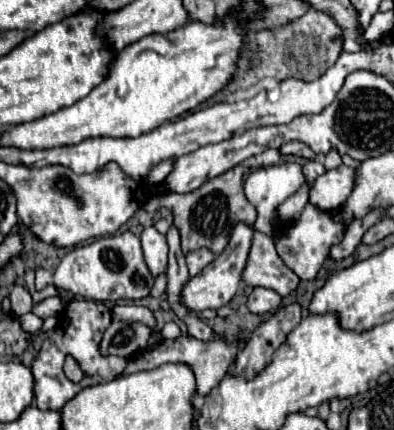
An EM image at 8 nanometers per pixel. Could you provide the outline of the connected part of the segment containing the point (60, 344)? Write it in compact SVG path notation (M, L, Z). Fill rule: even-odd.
M73 300L69 302L69 308L59 314L57 328L49 334L49 338L43 342L39 356L31 364L31 372L35 376L35 404L41 410L61 410L67 400L75 398L83 388L95 386L101 382L109 382L123 374L123 368L127 366L127 358L123 356L103 356L99 352L99 340L103 338L103 332L111 324L111 308L107 308L103 302L93 300ZM71 354L79 366L85 372L85 378L81 382L71 382L63 374L63 360Z

